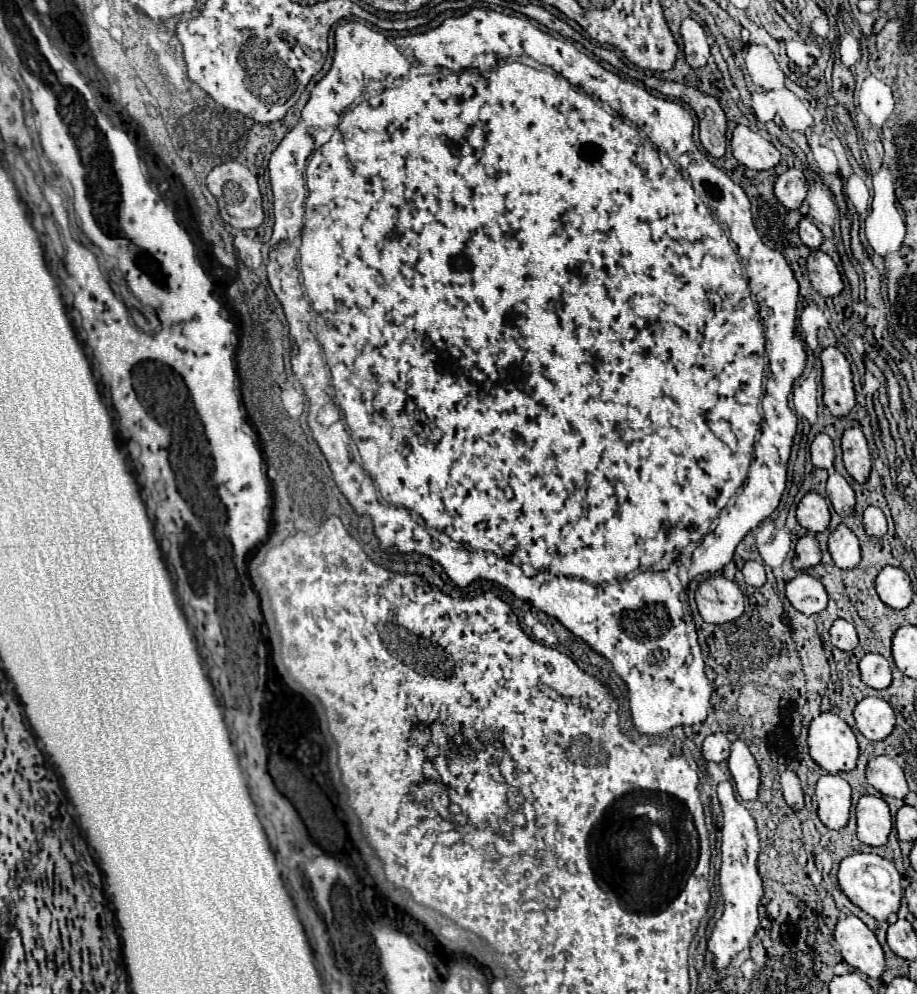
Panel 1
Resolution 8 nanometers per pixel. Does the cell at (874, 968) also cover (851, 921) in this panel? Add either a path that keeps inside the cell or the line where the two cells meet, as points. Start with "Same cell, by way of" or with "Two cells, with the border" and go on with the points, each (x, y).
Same cell, by way of (861, 945)

